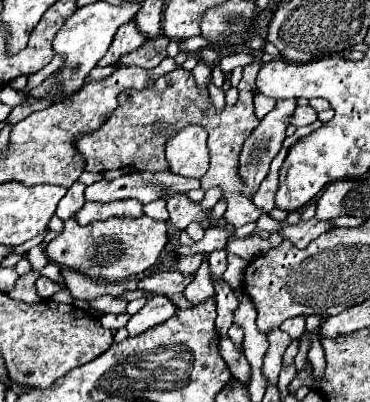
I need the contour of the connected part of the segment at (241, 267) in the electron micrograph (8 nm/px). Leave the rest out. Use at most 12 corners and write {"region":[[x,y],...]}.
{"region":[[229,253],[223,279],[234,288],[241,287],[248,263]]}

